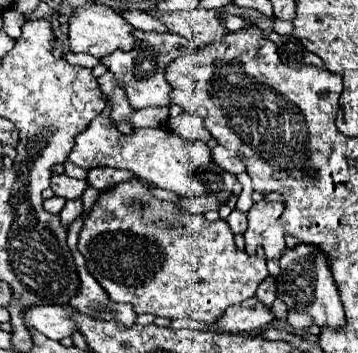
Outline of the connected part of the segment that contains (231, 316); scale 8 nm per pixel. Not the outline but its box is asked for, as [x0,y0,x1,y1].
[210,297,274,333]

